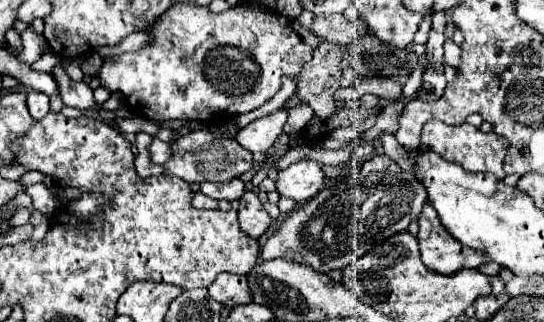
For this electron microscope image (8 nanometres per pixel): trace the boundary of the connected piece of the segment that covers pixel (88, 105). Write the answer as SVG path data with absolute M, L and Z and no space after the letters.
M57 63L51 71L53 77L57 77L57 85L61 85L61 99L65 105L77 107L81 111L85 109L93 109L95 99L93 99L93 89L87 83L75 83L73 79L69 79L69 75L65 73L63 65Z

